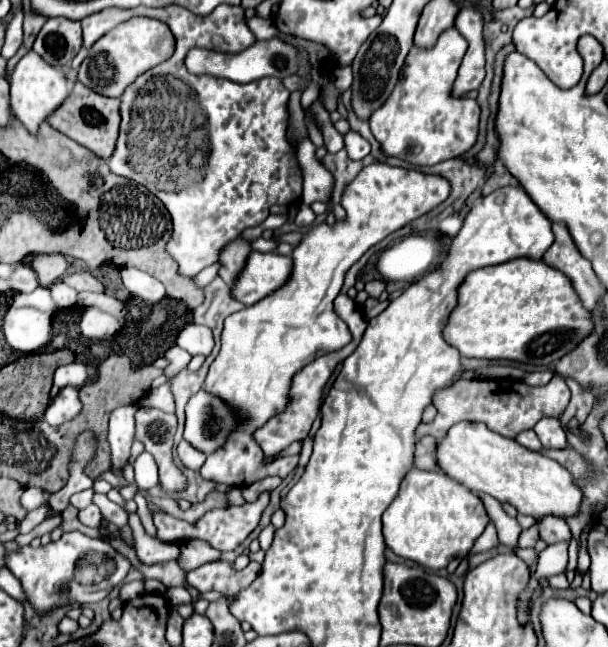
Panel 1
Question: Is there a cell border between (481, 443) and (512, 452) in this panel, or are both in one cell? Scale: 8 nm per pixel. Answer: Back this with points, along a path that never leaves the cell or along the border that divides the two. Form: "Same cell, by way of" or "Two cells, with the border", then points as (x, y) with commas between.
Same cell, by way of (507, 452)

